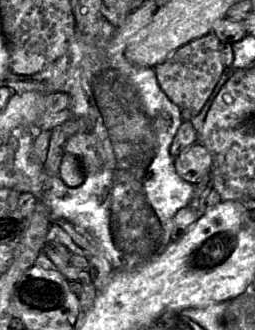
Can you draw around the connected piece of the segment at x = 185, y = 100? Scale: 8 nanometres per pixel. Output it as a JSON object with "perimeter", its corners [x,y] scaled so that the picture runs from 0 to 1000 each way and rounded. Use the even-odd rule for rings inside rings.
{"perimeter":[[[831,97],[761,118],[698,145],[659,179],[604,203],[627,264],[651,288],[706,327],[737,327],[757,352],[776,345],[847,264],[882,212],[882,194],[863,161],[859,115]]]}

